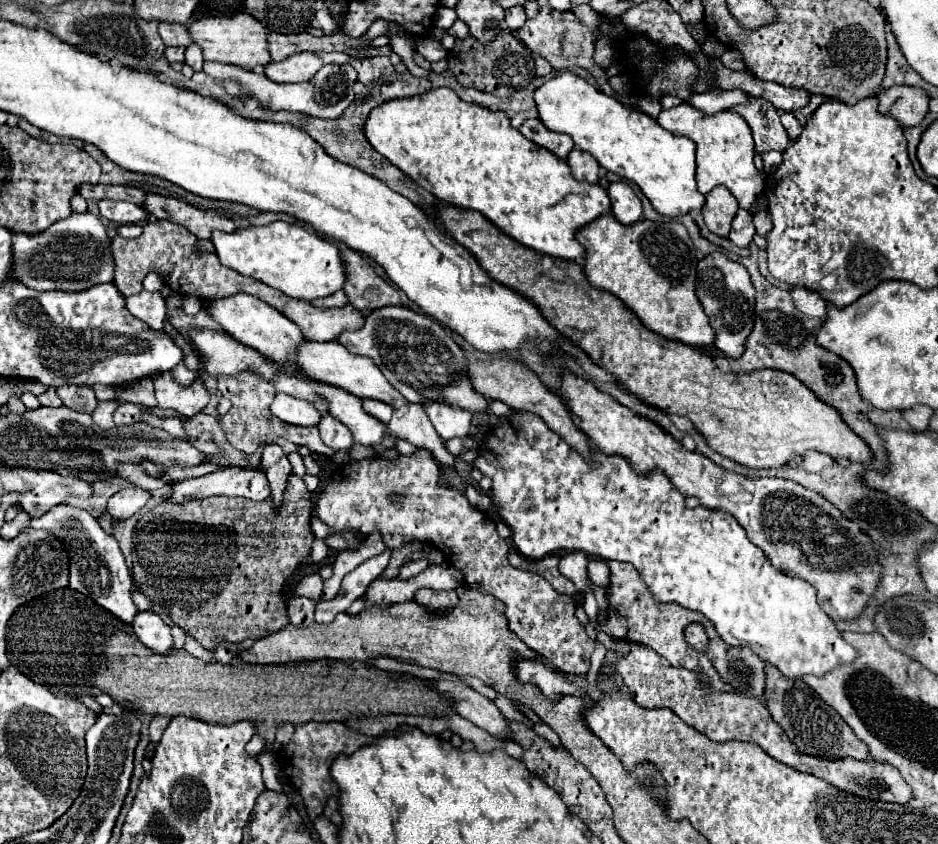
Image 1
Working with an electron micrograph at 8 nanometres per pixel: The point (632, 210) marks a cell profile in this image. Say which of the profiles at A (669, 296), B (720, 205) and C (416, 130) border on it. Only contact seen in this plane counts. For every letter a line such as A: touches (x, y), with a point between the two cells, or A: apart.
A: touches (623, 223)
B: apart
C: touches (609, 200)

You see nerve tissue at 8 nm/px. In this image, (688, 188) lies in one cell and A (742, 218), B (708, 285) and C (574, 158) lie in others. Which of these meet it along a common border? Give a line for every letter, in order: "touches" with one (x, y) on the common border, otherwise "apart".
A: apart
B: apart
C: touches (592, 157)

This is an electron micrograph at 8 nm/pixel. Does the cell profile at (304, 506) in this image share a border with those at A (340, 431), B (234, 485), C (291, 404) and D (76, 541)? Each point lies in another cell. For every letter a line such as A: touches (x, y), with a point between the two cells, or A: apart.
A: apart
B: touches (184, 502)
C: apart
D: touches (132, 578)

